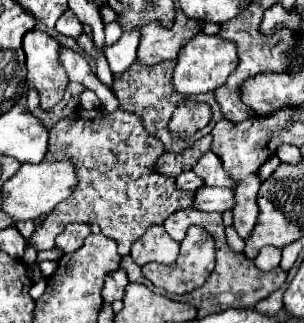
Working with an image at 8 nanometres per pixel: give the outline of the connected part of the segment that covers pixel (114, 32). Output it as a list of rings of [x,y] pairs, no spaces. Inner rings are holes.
[[[114,21],[114,23],[108,23],[108,25],[104,27],[104,31],[106,31],[106,37],[108,37],[108,39],[104,39],[104,45],[106,45],[106,47],[110,47],[112,43],[116,43],[116,41],[120,39],[120,35],[122,35],[122,27],[118,27],[116,21]]]

